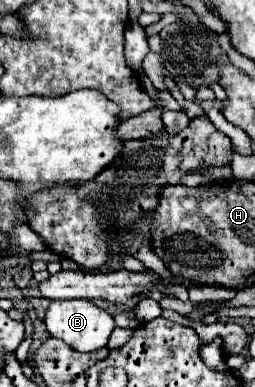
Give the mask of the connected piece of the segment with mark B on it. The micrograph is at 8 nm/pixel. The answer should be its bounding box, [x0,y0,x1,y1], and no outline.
[44,299,116,351]

